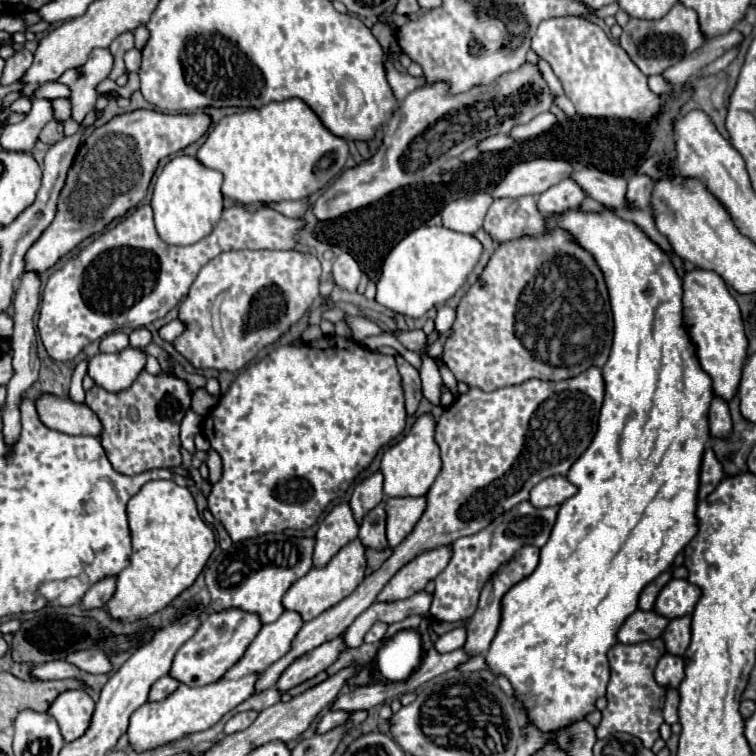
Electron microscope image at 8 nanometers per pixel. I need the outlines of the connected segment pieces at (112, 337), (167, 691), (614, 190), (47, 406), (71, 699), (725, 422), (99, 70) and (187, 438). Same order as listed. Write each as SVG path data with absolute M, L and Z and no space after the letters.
M114 332L114 334L108 334L102 338L100 342L100 350L102 352L120 352L124 348L128 348L130 342L128 342L128 334L124 332Z
M164 676L164 678L160 678L160 680L150 688L148 700L150 700L150 702L160 702L160 700L164 700L166 696L170 696L176 688L178 688L178 682L176 682L174 678L170 678L170 676Z
M580 168L572 174L572 178L576 182L580 182L580 186L584 186L584 190L588 190L588 196L598 200L604 206L610 208L630 208L630 202L626 200L626 180L624 178L616 178L612 174L600 172L596 168Z
M44 394L36 400L36 408L40 420L52 430L82 436L102 434L100 418L86 404L74 404L70 398L56 398L52 394Z
M66 690L48 708L48 714L58 722L66 742L72 742L84 734L92 718L94 700L86 690Z
M714 398L710 406L710 434L716 438L728 438L732 434L732 418L728 404L722 398Z
M96 48L90 52L86 64L82 64L78 68L70 68L58 78L58 82L66 84L70 88L72 118L76 122L82 122L84 114L88 114L88 110L92 110L94 102L90 102L90 100L98 98L96 86L108 78L112 64L114 64L114 58L112 58L110 50Z
M188 410L188 414L182 420L182 428L180 428L180 440L182 440L182 448L186 448L190 454L196 452L194 446L194 436L196 432L200 432L200 424L202 424L202 416L198 416L196 412Z

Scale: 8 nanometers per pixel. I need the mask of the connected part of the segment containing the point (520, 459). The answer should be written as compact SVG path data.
M592 366L584 374L562 382L528 380L518 386L484 392L470 388L444 414L436 426L436 444L442 454L442 470L426 494L426 510L414 530L392 550L392 556L340 604L306 622L296 634L286 656L268 666L254 684L254 694L272 688L278 676L300 656L320 644L338 638L380 594L388 580L422 552L450 546L460 536L470 536L486 528L496 516L528 500L532 486L548 476L566 476L570 466L592 442L600 406L604 400L602 372Z

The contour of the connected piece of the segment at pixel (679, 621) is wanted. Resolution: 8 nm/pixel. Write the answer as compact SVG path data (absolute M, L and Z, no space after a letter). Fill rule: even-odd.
M690 616L670 620L668 628L662 634L662 640L666 644L668 654L682 656L690 644Z

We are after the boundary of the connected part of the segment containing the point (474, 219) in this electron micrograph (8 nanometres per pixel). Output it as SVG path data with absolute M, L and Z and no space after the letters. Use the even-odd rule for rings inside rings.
M486 192L458 198L444 206L442 224L456 232L474 234L482 228L482 222L484 222L484 216L486 216L490 204L492 204L492 196Z

